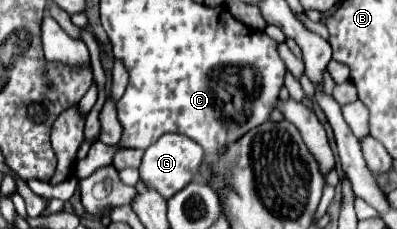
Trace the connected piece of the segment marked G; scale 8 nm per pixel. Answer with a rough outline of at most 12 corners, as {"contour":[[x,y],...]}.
{"contour":[[164,134],[144,152],[140,178],[168,200],[200,172],[204,150]]}

